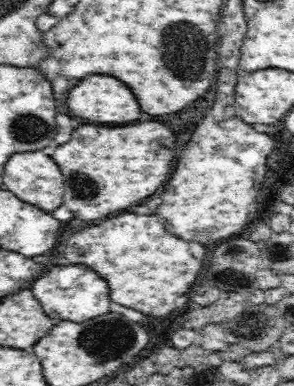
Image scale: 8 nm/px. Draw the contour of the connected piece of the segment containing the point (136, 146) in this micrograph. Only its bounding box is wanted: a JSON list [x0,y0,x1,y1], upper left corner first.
[51,122,176,220]

